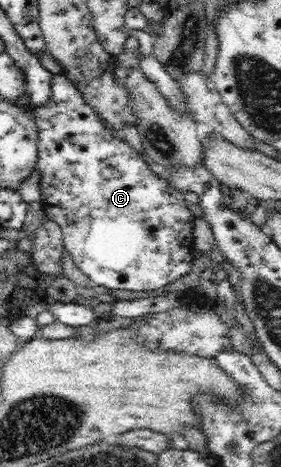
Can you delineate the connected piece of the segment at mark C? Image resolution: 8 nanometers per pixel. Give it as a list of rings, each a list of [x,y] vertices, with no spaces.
[[[61,73],[55,74],[51,79],[51,98],[49,104],[45,106],[38,106],[35,108],[35,121],[37,121],[37,129],[39,129],[38,142],[38,161],[36,167],[39,168],[40,174],[40,188],[41,188],[41,202],[44,205],[44,211],[49,220],[54,220],[62,230],[64,248],[69,252],[73,262],[79,267],[79,270],[86,274],[93,285],[101,285],[111,290],[159,290],[167,284],[175,282],[184,274],[191,273],[191,264],[198,256],[197,249],[195,249],[195,238],[193,237],[193,227],[195,215],[191,213],[184,194],[177,191],[176,188],[167,183],[165,179],[160,178],[157,174],[151,171],[149,167],[149,160],[141,157],[139,153],[131,148],[127,141],[121,138],[114,138],[111,130],[108,130],[98,120],[98,116],[94,108],[88,106],[83,99],[81,92]]]

